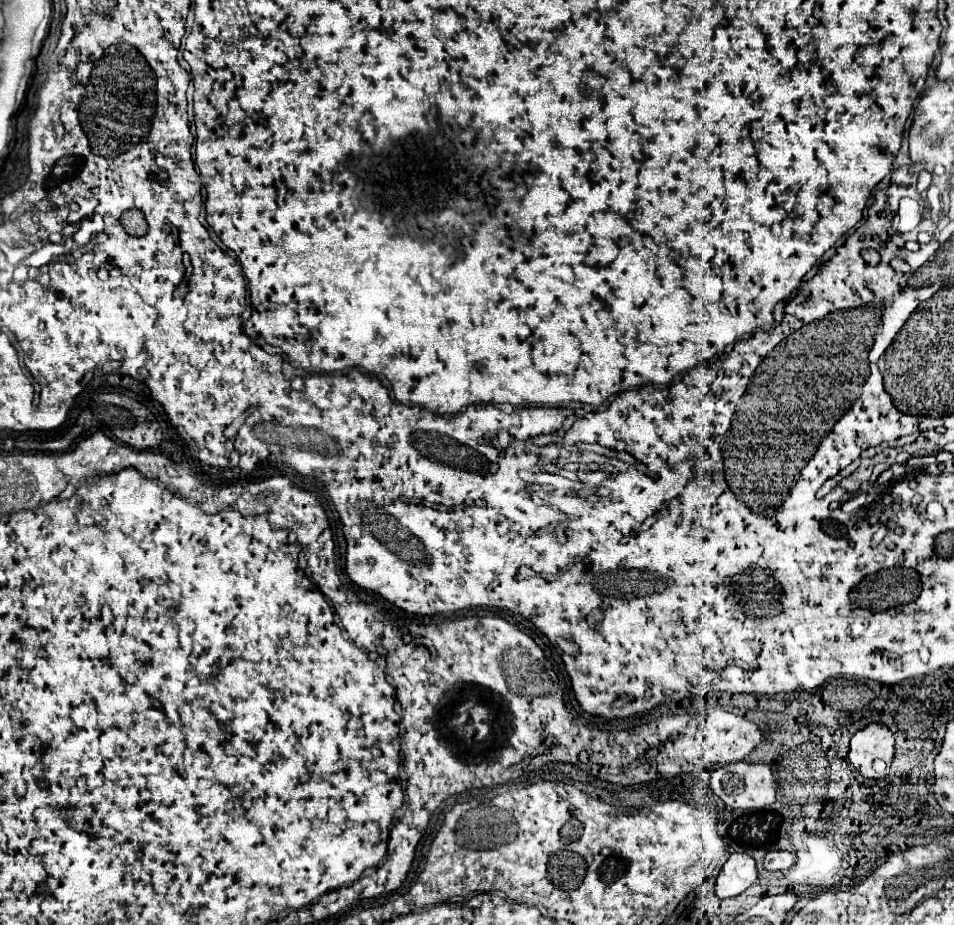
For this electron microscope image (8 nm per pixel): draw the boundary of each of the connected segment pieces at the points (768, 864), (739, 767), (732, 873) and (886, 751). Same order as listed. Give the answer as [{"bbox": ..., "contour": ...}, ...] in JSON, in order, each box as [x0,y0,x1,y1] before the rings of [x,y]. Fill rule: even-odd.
[{"bbox":[763,848,795,870],"contour":[[[779,848],[766,850],[765,860],[763,860],[765,870],[785,870],[785,868],[791,868],[793,864],[795,864],[795,856],[791,852],[779,850]]]},{"bbox":[709,760,777,812],"contour":[[[743,760],[713,770],[709,786],[729,808],[745,808],[751,812],[769,806],[777,792],[773,772],[767,764]]]},{"bbox":[715,854,757,898],"contour":[[[731,854],[723,864],[717,880],[715,894],[719,898],[731,898],[745,892],[757,880],[757,866],[749,854]]]},{"bbox":[849,724,895,778],"contour":[[[867,724],[865,728],[857,730],[851,736],[849,762],[859,770],[861,776],[881,778],[881,774],[873,770],[873,760],[881,758],[887,762],[887,766],[891,766],[891,760],[895,754],[893,744],[895,744],[895,738],[887,726]]]}]

